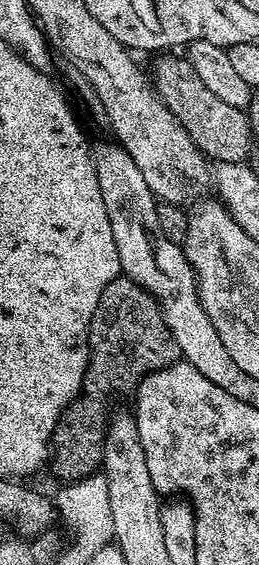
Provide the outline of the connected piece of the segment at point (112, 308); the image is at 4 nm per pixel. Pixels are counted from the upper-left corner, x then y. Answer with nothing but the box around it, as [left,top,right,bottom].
[53,274,180,482]

